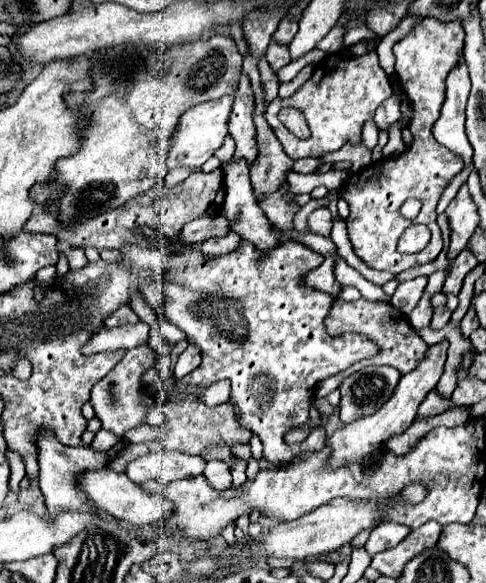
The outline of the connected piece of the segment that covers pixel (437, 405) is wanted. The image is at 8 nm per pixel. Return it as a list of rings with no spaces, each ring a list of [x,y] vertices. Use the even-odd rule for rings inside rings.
[[[431,390],[431,392],[425,396],[423,404],[419,406],[417,416],[433,416],[433,414],[441,414],[441,412],[445,412],[445,410],[451,408],[451,406],[453,406],[453,400],[451,400],[451,398],[443,398],[437,390]]]

